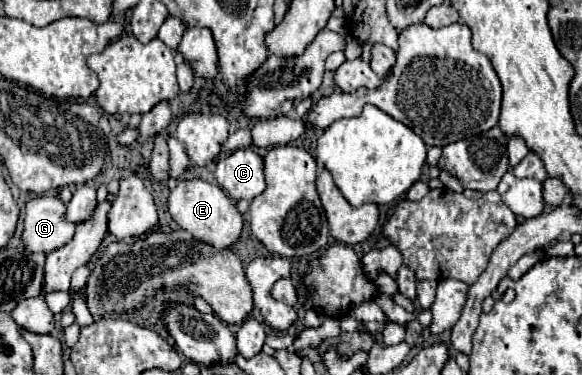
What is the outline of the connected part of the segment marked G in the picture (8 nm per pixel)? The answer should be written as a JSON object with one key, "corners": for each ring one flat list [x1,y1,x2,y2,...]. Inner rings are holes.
{"corners":[[56,195,34,197,24,209,24,245,32,253,52,253,74,237,76,225,66,221,66,205]]}

